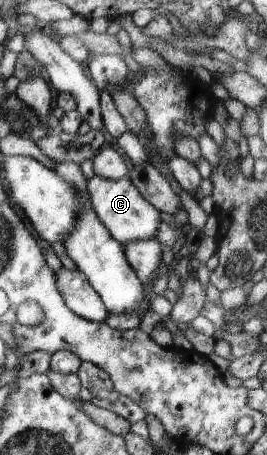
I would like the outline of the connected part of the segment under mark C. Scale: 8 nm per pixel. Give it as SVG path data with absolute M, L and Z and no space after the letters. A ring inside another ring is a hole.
M95 175L87 181L87 192L96 215L118 243L156 238L160 212L142 197L128 176L113 180Z

